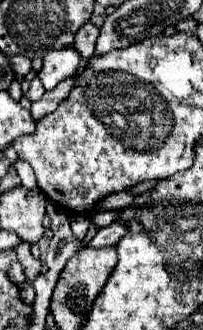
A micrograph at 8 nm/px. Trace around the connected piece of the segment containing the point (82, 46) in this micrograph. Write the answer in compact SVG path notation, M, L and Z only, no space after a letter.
M91 22L85 24L85 28L81 28L77 34L75 34L75 42L73 42L73 48L79 52L79 56L83 60L89 60L95 52L95 40L99 36L99 28L95 28Z

